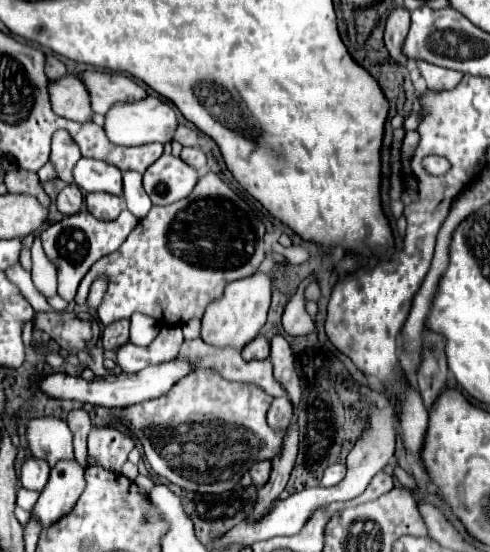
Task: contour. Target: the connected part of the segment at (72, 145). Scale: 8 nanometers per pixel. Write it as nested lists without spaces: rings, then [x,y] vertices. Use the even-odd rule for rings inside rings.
[[[57,130],[53,134],[53,146],[51,146],[51,162],[59,174],[59,178],[67,184],[73,182],[73,166],[81,158],[81,152],[77,148],[77,142],[69,136],[65,130]]]

